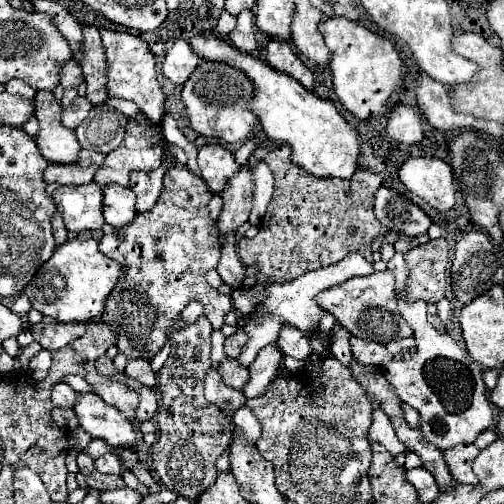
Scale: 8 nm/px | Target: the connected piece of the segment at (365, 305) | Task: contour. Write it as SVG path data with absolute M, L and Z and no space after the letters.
M386 269L380 273L372 273L368 277L348 279L340 287L322 291L316 297L316 301L324 311L332 313L340 321L340 325L344 325L354 337L388 343L388 341L396 341L396 339L404 339L404 337L412 335L412 329L408 327L408 323L404 323L404 319L398 311L394 283L396 283L394 275Z

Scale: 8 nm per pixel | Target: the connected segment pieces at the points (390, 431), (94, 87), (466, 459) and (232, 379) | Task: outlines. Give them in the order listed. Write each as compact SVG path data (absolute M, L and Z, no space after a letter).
M374 409L374 413L372 413L372 427L370 427L368 439L370 439L370 441L378 441L378 443L384 445L392 455L406 453L404 443L396 437L394 427L390 427L388 417L386 417L380 409Z
M82 27L82 31L84 31L84 51L80 55L74 55L74 59L84 69L84 77L88 83L88 89L86 89L88 101L94 105L100 105L110 97L106 91L108 61L104 55L104 45L102 45L98 29Z
M458 445L444 451L448 471L458 483L472 483L472 485L478 483L476 475L472 473L472 461L476 459L478 453L480 449L476 445Z
M224 359L220 363L220 373L222 373L222 379L228 387L236 389L236 391L242 391L250 379L250 373L246 367L240 367L238 363L234 363L234 359Z

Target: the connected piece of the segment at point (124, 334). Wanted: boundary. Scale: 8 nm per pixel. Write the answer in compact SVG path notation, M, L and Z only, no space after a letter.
M174 165L164 175L164 187L160 199L152 211L138 213L136 219L126 227L110 227L106 225L104 237L100 239L100 251L110 259L124 265L124 275L110 293L106 301L106 311L102 313L102 321L112 325L118 335L118 351L126 355L126 359L152 359L164 345L166 333L172 327L174 319L182 313L182 309L190 301L198 301L204 305L204 315L208 317L212 329L222 329L224 315L234 307L232 297L220 293L206 281L206 273L218 265L220 251L218 251L218 231L212 227L212 219L208 215L208 201L212 193L208 191L202 177L194 175L192 171L184 169L182 165Z

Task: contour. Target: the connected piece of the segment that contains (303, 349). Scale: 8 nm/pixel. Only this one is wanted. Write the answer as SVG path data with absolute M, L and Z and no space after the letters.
M284 327L278 337L278 347L284 351L284 355L290 355L296 361L308 361L310 359L310 339L300 333L294 327Z

